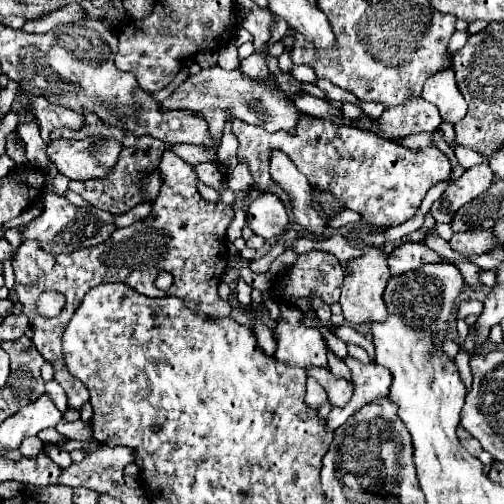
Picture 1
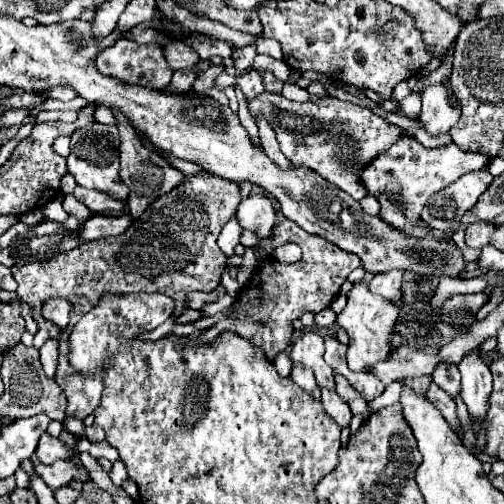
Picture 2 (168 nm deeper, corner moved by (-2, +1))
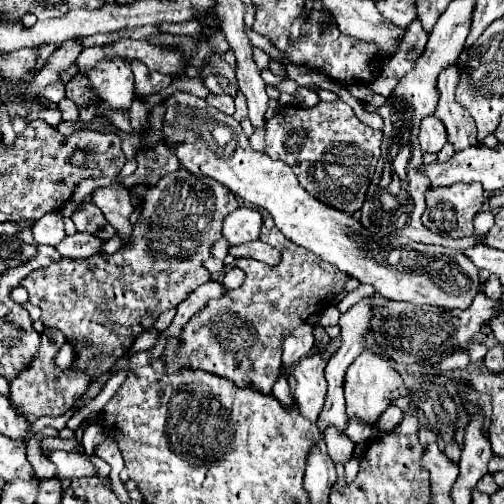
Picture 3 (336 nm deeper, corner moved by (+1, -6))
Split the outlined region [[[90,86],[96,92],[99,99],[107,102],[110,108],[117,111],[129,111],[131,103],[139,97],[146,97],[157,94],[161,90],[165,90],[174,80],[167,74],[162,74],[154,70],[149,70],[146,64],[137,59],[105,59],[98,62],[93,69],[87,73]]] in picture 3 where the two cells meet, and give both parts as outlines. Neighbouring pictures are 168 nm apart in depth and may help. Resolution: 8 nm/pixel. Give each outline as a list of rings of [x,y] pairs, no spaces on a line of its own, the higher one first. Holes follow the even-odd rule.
[[[118,57],[98,62],[88,71],[87,78],[99,99],[107,102],[113,110],[129,111],[131,103],[137,98],[128,59]]]
[[[128,59],[134,76],[134,94],[136,97],[146,97],[165,90],[174,80],[167,74],[149,70],[146,64],[137,59]]]

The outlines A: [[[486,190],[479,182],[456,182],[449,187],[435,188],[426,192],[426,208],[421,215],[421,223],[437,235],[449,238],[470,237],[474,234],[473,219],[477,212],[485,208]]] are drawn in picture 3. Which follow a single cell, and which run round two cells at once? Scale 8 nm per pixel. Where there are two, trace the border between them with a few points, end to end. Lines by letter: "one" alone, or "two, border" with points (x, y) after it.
A: one

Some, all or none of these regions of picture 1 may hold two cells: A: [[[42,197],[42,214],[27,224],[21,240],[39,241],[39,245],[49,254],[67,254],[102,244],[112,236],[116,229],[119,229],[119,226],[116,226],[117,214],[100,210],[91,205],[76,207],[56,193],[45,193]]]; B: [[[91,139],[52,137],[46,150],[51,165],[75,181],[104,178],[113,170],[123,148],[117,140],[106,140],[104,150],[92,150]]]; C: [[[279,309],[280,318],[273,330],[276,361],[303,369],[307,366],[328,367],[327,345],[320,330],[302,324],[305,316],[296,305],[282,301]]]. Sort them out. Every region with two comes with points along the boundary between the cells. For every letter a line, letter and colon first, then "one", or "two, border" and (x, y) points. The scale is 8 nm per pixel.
A: one
B: one
C: one

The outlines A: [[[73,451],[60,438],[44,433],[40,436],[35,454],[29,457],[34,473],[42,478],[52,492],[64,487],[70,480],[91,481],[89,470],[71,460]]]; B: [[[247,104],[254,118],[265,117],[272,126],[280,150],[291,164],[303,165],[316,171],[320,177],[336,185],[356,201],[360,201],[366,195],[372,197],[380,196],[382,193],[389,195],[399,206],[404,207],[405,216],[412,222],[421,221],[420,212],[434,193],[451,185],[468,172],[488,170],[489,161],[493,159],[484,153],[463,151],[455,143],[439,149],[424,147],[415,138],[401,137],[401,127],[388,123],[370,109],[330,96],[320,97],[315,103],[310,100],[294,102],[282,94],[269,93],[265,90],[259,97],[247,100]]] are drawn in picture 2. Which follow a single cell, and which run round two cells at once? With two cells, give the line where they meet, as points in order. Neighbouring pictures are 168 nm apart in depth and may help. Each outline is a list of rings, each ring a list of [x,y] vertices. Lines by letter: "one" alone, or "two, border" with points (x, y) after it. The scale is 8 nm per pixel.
A: two, border (34, 454), (45, 464), (59, 459), (70, 460)
B: two, border (400, 135), (360, 172), (360, 181), (367, 194)

